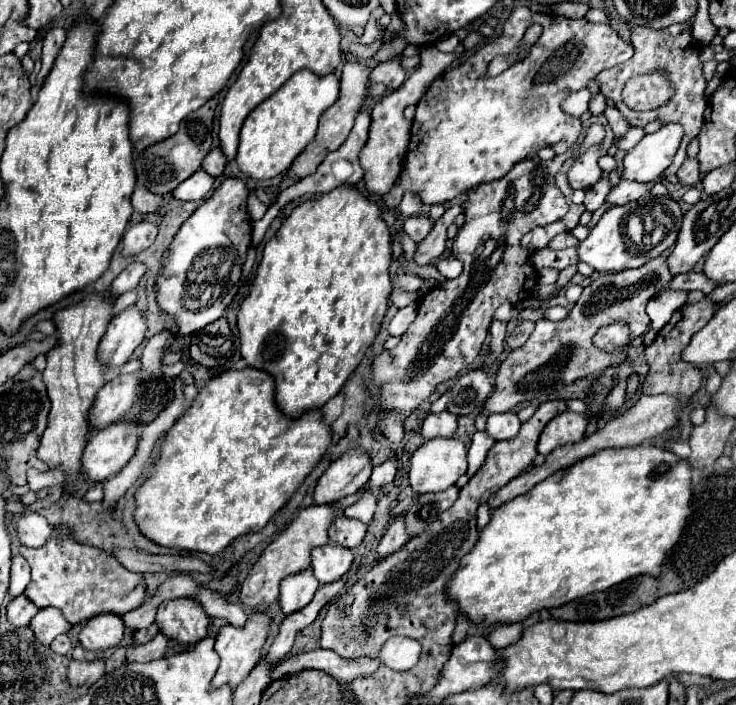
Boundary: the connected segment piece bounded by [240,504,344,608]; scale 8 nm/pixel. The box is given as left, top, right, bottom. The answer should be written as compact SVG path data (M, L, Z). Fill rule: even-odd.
M320 504L304 508L296 520L262 552L262 556L248 568L248 576L240 586L240 600L248 608L268 608L278 598L278 584L288 574L310 568L310 552L316 546L326 546L330 542L328 528L334 524L338 516L344 514L344 508L336 508L334 504Z

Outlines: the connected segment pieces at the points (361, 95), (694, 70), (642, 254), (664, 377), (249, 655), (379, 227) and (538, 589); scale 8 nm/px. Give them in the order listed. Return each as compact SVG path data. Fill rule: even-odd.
M346 62L344 68L342 68L342 78L340 78L340 96L338 100L320 116L320 126L318 126L318 132L316 132L316 138L306 146L304 154L300 154L300 158L296 158L296 162L292 164L288 176L292 178L304 178L308 174L312 174L318 164L326 158L328 152L336 150L348 136L348 132L352 130L354 126L354 118L358 116L364 100L366 100L366 94L368 94L368 86L370 86L370 66L366 62Z
M676 24L676 26L670 26L670 28L664 28L664 30L652 30L652 28L632 28L632 34L654 34L654 54L634 54L632 58L632 64L630 68L612 68L612 70L604 70L604 74L598 74L598 86L600 86L600 92L608 94L618 110L626 116L626 120L630 122L630 126L646 126L648 122L652 120L660 120L660 122L680 122L684 126L684 138L682 138L682 144L676 152L671 165L663 172L663 179L667 179L670 175L675 175L678 171L678 166L686 160L686 146L690 142L690 138L694 138L698 132L700 132L700 126L704 122L704 110L706 110L706 98L704 98L704 86L706 86L706 80L702 76L702 64L698 60L698 54L700 54L700 46L698 42L690 36L686 24ZM628 70L668 70L668 78L670 78L670 84L672 84L672 90L674 96L660 108L656 110L648 110L648 112L638 112L638 110L632 110L628 108L624 102L622 102L622 90L624 90L624 84L628 82Z
M650 196L624 206L612 206L602 214L590 236L580 244L580 260L590 264L596 272L620 272L638 268L672 248L682 226L682 210L670 196Z
M704 296L700 302L684 304L680 306L670 322L658 332L652 346L646 348L646 360L650 366L650 372L642 384L642 394L676 394L680 398L690 398L702 384L702 370L698 370L694 364L688 364L682 360L682 350L688 346L690 338L700 332L700 328L714 316L716 304L710 300L710 296Z
M252 612L250 616L246 616L246 624L240 628L234 628L230 624L222 626L216 636L216 652L220 656L220 668L212 680L212 686L214 688L222 684L238 686L260 660L260 652L262 652L262 646L266 644L268 632L270 632L270 616L266 612Z
M352 184L338 186L336 190L330 190L326 194L320 194L318 198L312 198L312 200L298 204L292 210L292 214L284 220L280 230L266 242L264 256L262 256L260 266L256 270L256 276L252 280L252 290L238 310L240 354L248 362L248 366L266 370L276 378L276 400L278 400L280 410L286 412L286 416L294 418L310 408L322 408L332 396L336 396L342 390L348 376L356 370L356 366L364 358L366 350L372 346L372 342L380 330L380 324L384 320L386 308L388 308L388 296L392 292L392 280L388 274L390 264L392 264L392 234L390 234L390 228L386 226L386 222L382 220L382 210L374 200L370 200L360 188L356 188Z
M634 446L634 448L618 448L618 450L602 450L600 454L594 454L592 458L576 462L576 466L570 466L568 470L562 470L560 474L552 474L552 478L546 478L544 482L536 484L528 494L522 494L520 498L514 498L512 502L506 502L504 506L496 508L492 512L492 518L484 530L480 530L478 542L462 558L460 568L448 582L448 596L458 602L460 612L464 612L472 622L486 622L486 624L502 624L502 622L520 622L526 616L530 616L536 610L544 608L556 608L566 602L572 602L576 598L582 598L592 592L608 590L614 584L620 584L634 576L656 576L660 574L660 568L664 564L666 554L676 546L676 542L682 536L682 528L686 526L688 518L692 516L692 480L690 480L690 464L688 460L682 460L670 450L662 450L658 446Z

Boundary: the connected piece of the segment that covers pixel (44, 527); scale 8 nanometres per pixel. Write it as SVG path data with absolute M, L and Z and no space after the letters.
M26 514L18 522L18 538L24 546L40 548L54 536L54 528L40 514Z

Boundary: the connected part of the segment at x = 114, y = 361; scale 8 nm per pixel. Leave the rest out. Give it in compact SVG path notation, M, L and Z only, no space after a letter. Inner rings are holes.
M128 306L116 314L100 342L100 360L106 366L122 366L142 344L146 334L146 316L138 306Z

